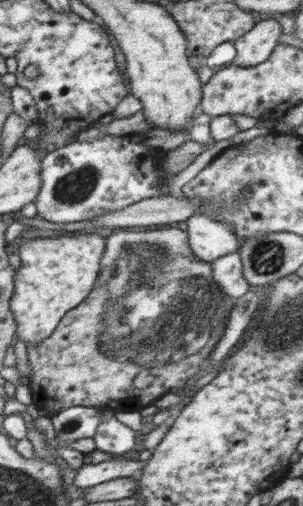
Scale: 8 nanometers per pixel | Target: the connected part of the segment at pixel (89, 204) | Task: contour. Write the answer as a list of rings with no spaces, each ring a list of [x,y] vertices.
[[[143,135],[106,136],[79,143],[78,141],[42,155],[41,188],[36,196],[37,215],[50,223],[76,223],[86,221],[108,211],[118,211],[140,200],[162,195],[170,195],[171,176],[166,171],[166,152],[147,147]]]

